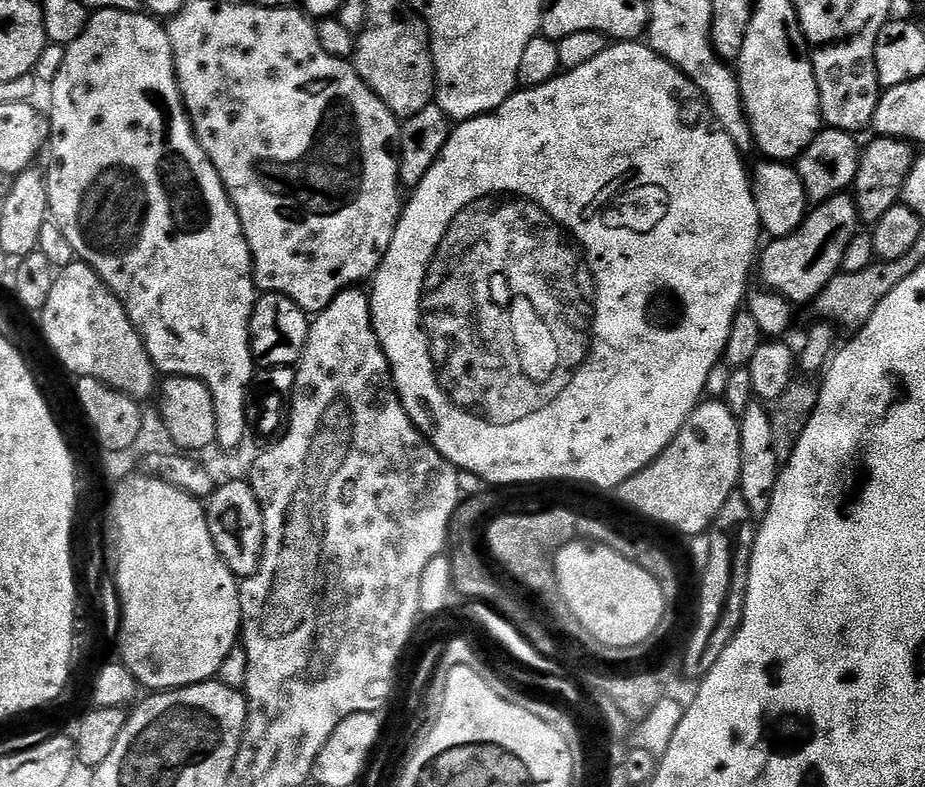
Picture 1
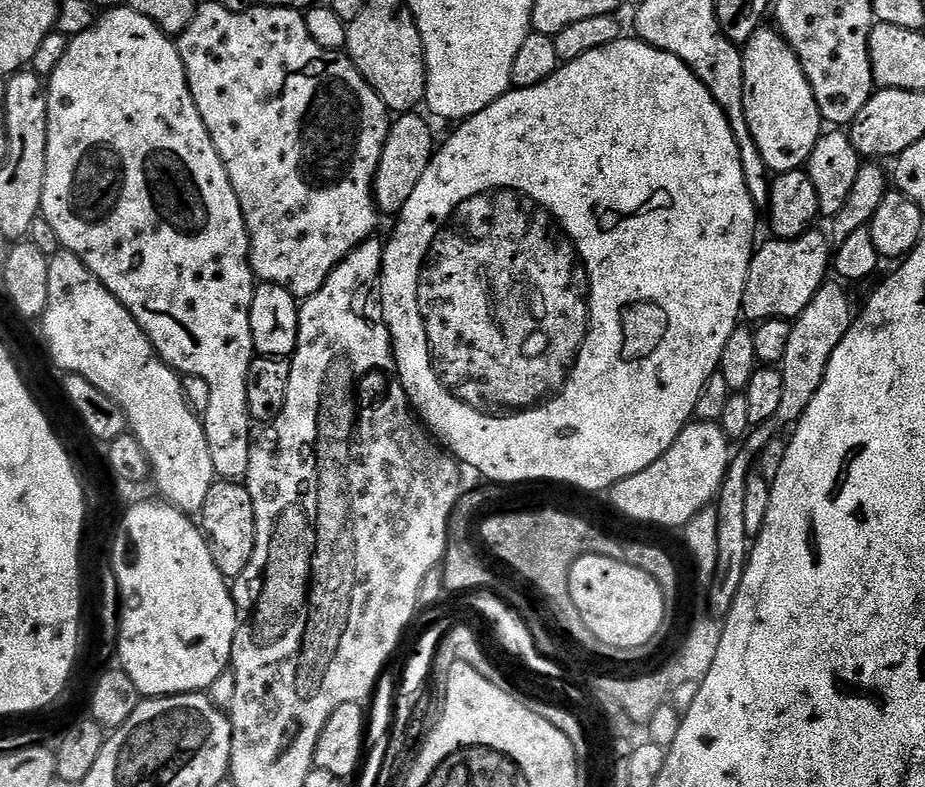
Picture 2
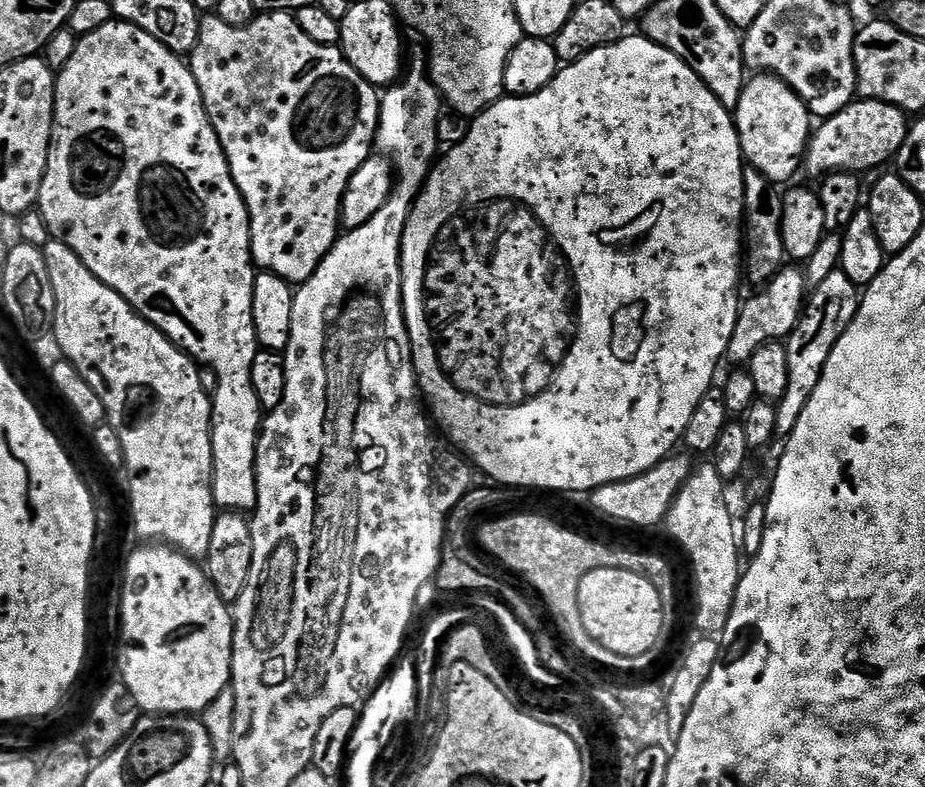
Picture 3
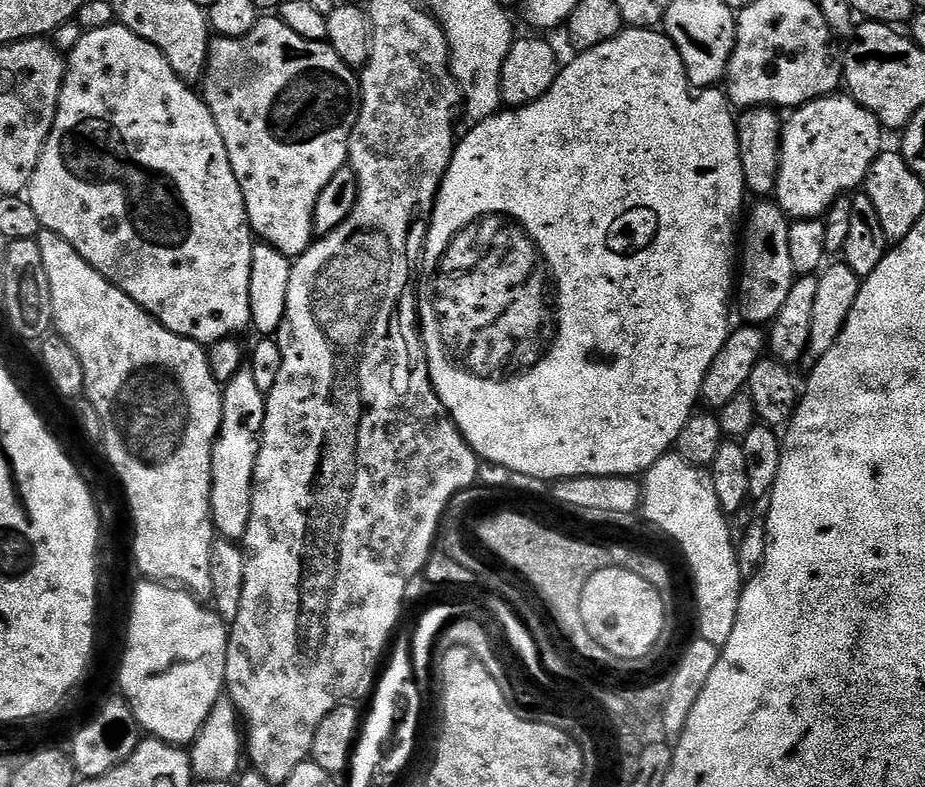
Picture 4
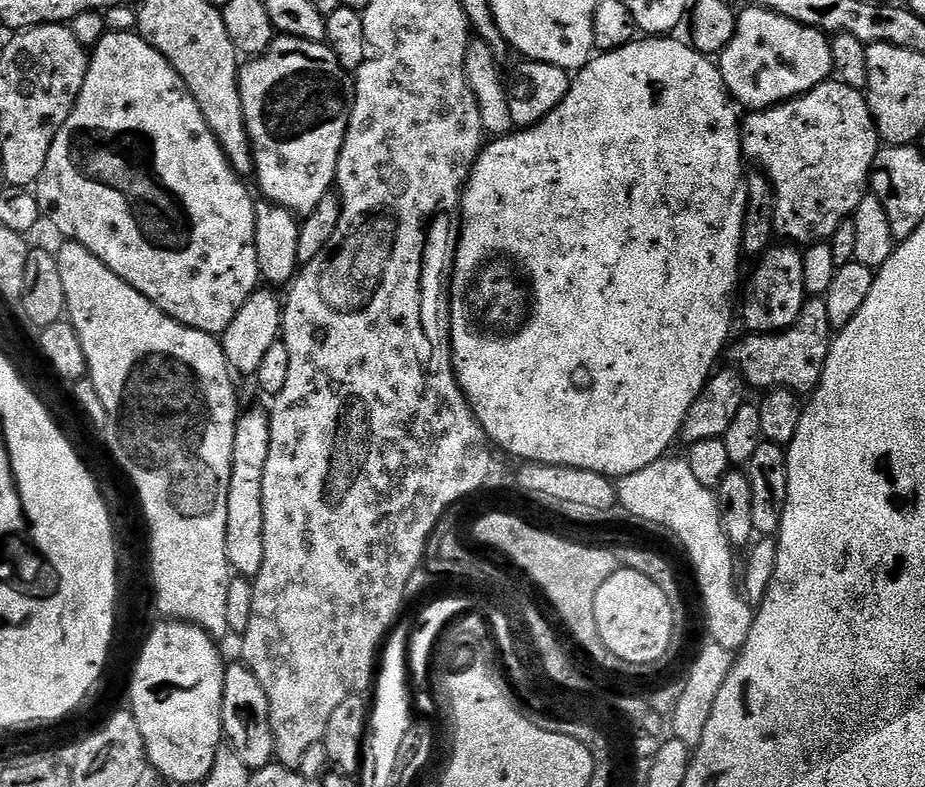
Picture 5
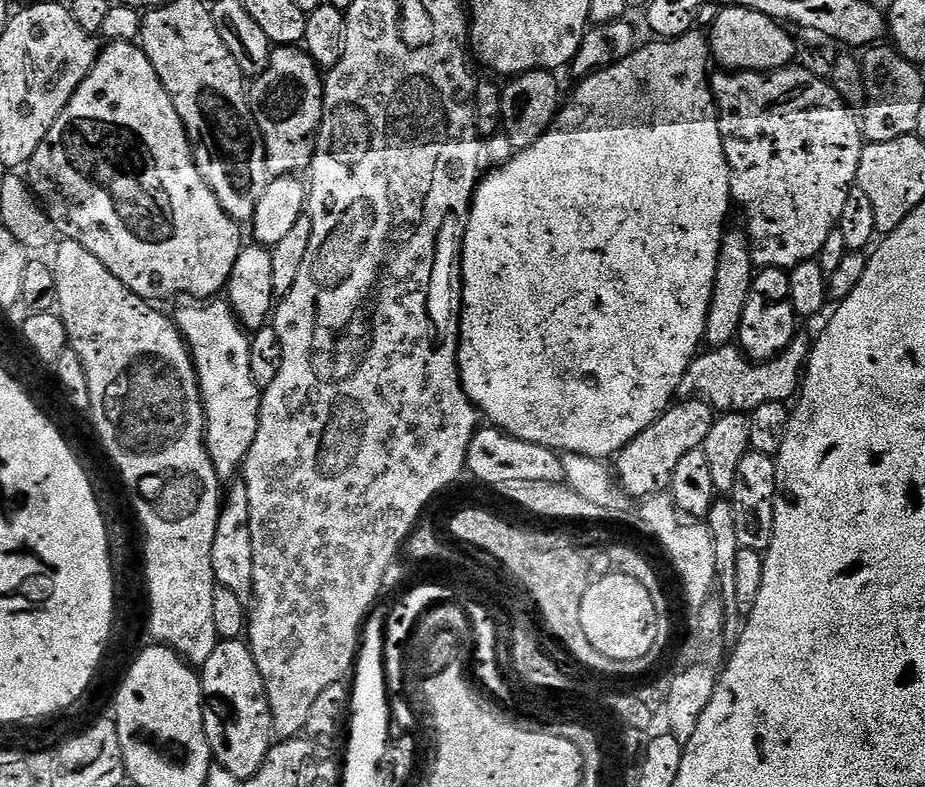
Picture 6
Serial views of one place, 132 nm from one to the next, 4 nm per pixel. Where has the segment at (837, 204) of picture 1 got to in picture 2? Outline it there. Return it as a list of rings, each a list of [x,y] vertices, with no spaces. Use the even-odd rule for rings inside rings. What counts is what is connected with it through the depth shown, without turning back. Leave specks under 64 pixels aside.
[[[815,230],[803,232],[792,240],[768,238],[753,251],[750,270],[744,287],[743,319],[763,322],[777,318],[789,322],[810,306],[810,298],[826,283],[827,272],[834,260],[834,248],[829,237]]]

